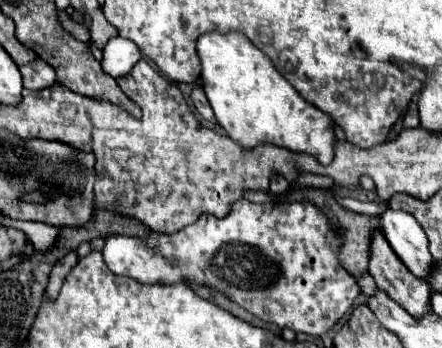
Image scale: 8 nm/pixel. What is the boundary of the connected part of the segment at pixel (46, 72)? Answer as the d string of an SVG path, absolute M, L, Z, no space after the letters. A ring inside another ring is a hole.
M36 58L28 64L24 64L22 76L24 76L24 88L28 88L28 90L42 90L56 82L54 68L48 62L44 62L42 58Z

